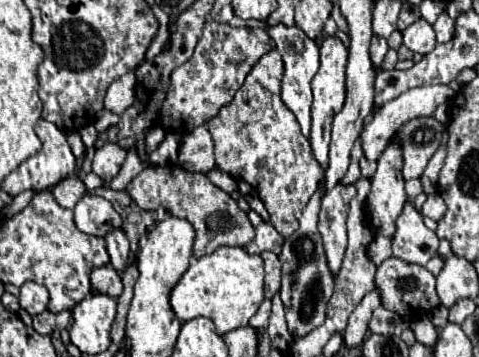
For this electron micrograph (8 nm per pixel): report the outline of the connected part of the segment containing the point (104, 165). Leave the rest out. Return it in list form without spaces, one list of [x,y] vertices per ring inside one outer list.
[[[105,143],[95,151],[93,173],[97,173],[105,183],[109,183],[121,169],[125,161],[125,149],[119,143]]]

